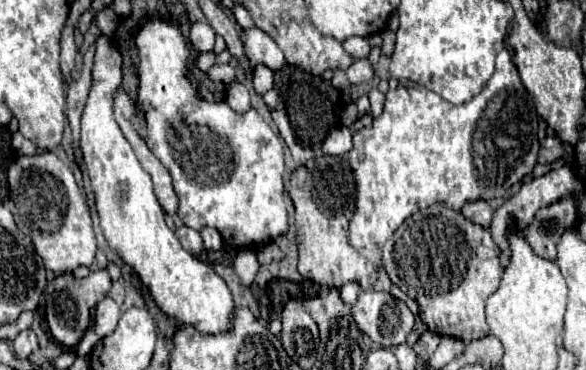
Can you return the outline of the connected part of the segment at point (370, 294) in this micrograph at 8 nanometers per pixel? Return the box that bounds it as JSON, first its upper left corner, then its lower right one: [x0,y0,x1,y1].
[352,290,416,348]

